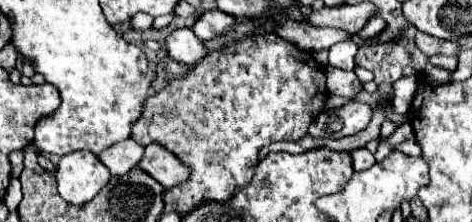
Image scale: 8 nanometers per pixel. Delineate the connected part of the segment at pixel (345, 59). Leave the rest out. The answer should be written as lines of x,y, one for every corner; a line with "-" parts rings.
342,41
330,47
330,65
338,69
354,69
354,55
358,47
354,41

